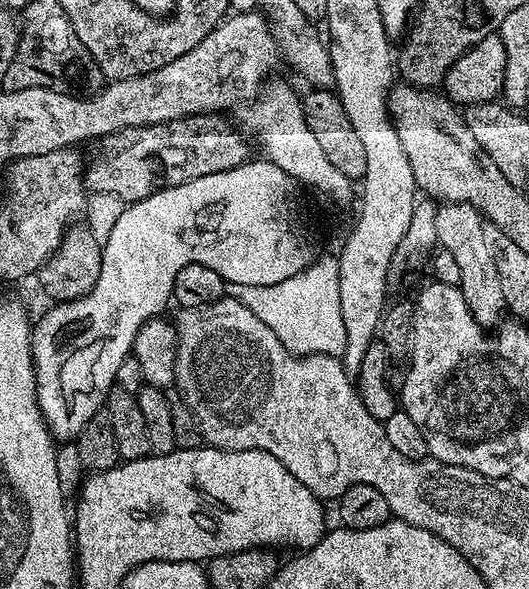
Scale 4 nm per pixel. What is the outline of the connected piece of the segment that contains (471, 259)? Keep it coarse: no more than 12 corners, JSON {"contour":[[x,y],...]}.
{"contour":[[448,202],[434,234],[484,328],[503,321],[495,247],[475,206]]}

